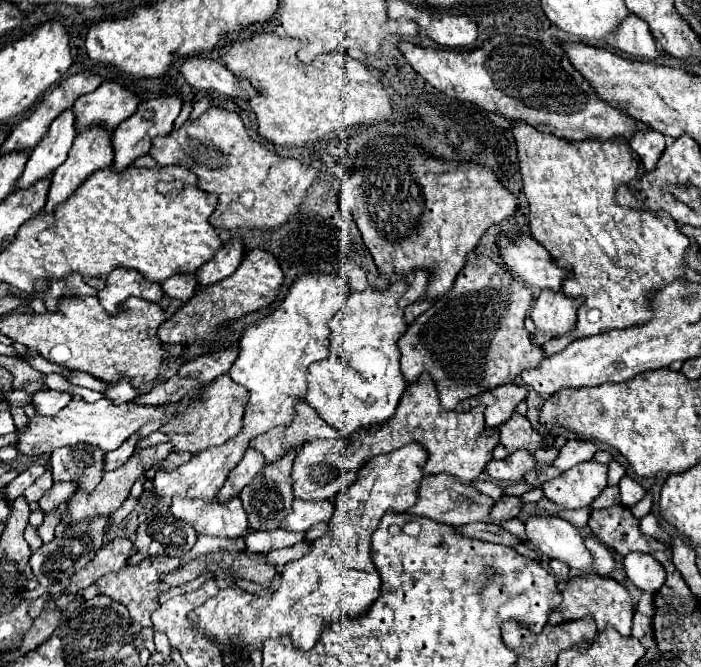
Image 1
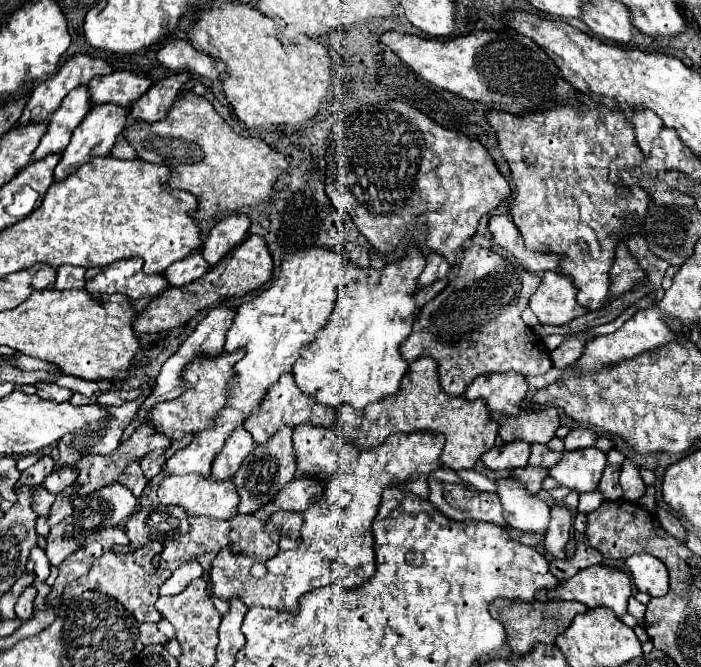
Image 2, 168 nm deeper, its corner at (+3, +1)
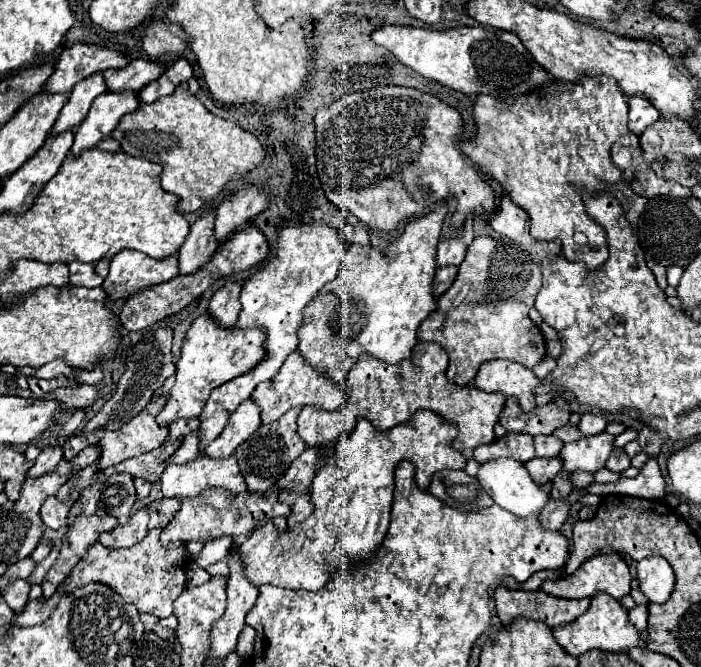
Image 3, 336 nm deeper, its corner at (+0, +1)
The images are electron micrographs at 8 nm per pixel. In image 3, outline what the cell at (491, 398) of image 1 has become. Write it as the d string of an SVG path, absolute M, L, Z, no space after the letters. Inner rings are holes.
M508 360L484 362L476 374L474 384L484 392L504 392L506 396L516 396L524 412L536 408L534 390L540 380L530 368L522 364Z

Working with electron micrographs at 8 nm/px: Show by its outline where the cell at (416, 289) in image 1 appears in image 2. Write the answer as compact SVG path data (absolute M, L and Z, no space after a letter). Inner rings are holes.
M431 252L427 256L427 266L425 266L423 274L417 280L417 290L421 290L421 288L425 288L425 286L429 286L429 284L433 284L433 282L437 282L441 278L445 278L449 270L451 270L449 262L445 262L445 258L439 258L439 254Z

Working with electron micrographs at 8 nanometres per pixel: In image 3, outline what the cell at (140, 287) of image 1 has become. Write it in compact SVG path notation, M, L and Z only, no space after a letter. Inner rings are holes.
M122 250L110 262L110 272L104 278L104 292L110 300L120 300L136 294L142 288L168 282L178 276L178 258L168 256L152 260L136 250Z

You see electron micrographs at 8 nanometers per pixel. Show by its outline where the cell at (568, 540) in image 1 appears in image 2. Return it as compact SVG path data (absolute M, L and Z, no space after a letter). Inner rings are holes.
M501 480L497 484L497 494L511 528L529 534L545 534L549 530L551 508L541 498L529 496L523 486L517 486L511 480Z

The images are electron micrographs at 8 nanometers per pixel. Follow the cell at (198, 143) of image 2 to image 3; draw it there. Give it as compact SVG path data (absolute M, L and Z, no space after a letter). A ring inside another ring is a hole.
M178 86L174 94L152 104L140 104L138 110L120 118L110 136L120 144L122 152L162 166L160 186L178 196L178 212L200 210L204 202L212 200L230 180L256 168L264 160L264 148L254 134L208 112L186 86Z

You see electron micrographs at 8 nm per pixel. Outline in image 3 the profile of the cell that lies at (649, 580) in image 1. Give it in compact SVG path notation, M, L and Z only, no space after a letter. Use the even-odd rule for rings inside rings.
M650 556L638 562L638 580L648 602L662 604L672 594L674 570L662 556Z

